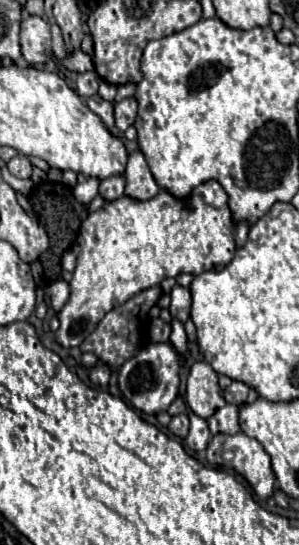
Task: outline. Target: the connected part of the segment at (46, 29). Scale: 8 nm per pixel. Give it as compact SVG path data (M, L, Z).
M28 16L26 20L22 20L20 44L22 56L30 66L44 64L52 56L50 26L40 16Z

